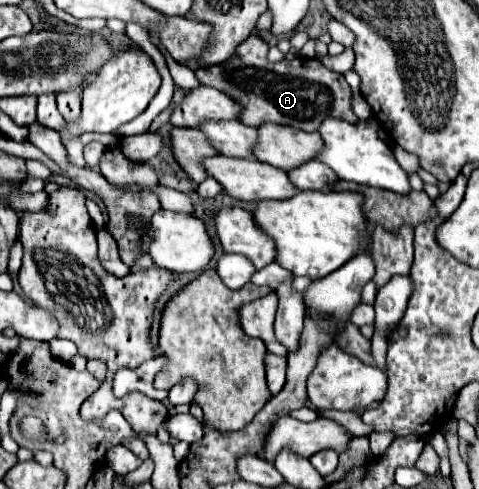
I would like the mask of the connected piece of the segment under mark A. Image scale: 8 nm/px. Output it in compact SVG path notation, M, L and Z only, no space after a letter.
M249 37L237 47L235 57L223 65L213 65L209 69L199 69L195 75L201 85L215 87L229 95L243 107L241 123L249 127L261 127L265 123L291 125L301 131L317 131L317 127L327 119L343 119L357 123L359 119L351 111L351 87L341 73L329 71L317 59L297 57L293 61L269 63L267 43L261 37Z

